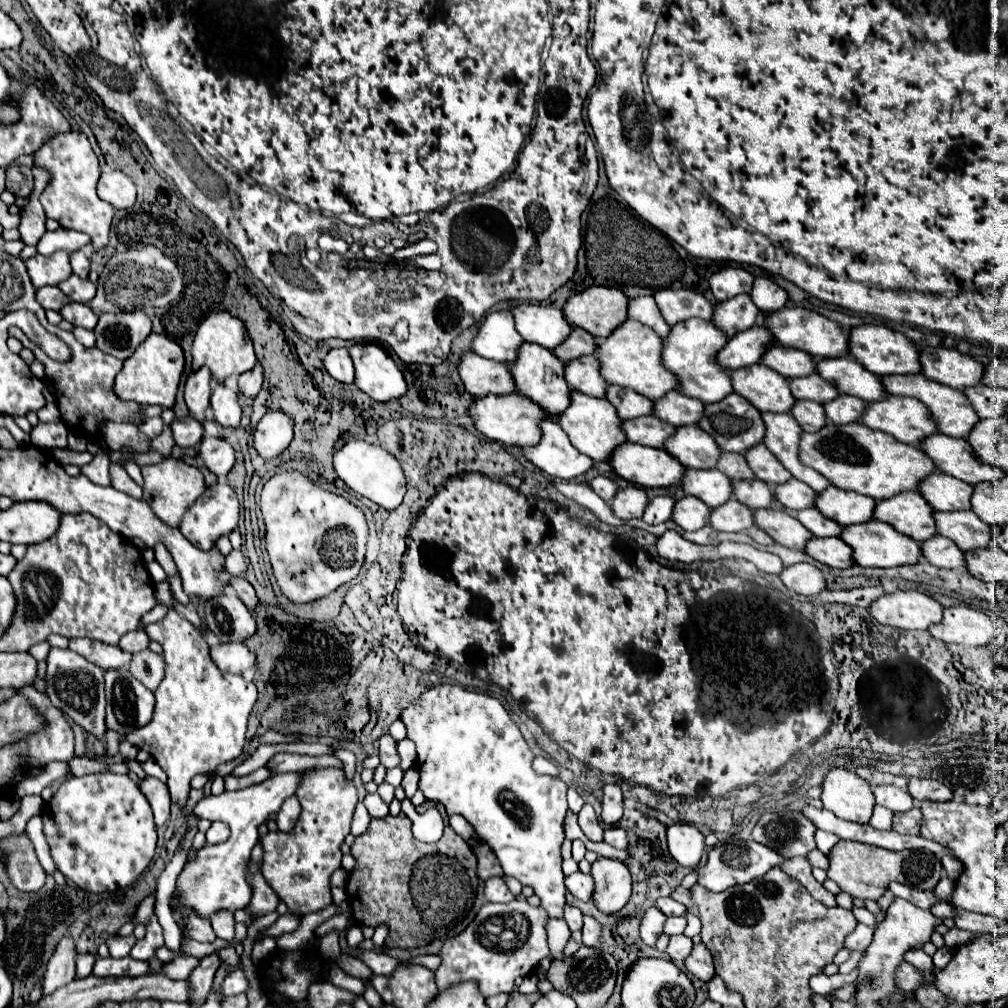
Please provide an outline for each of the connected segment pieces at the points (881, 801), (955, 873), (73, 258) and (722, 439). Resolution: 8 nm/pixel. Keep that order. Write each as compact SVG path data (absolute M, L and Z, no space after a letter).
M878 785L874 789L874 797L878 805L884 805L892 811L910 811L914 807L914 799L906 789L898 789L892 785Z
M952 855L943 857L941 863L947 876L953 880L957 880L963 871L963 864Z
M74 251L70 255L70 265L72 265L72 273L76 273L78 277L88 277L88 269L90 269L90 261L82 251Z
M736 393L726 395L726 399L722 399L720 403L704 405L704 419L700 419L700 423L696 425L700 425L702 431L708 431L708 435L712 435L716 443L720 443L722 451L732 451L732 453L744 453L748 447L760 443L764 437L764 423L760 411Z

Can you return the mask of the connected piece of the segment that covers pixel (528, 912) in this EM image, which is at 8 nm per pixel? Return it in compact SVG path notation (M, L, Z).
M526 899L482 905L474 921L462 933L444 941L440 949L442 963L434 973L438 989L446 989L452 983L476 979L484 997L510 993L518 975L532 975L534 967L550 955L544 929L546 921L548 913L542 907L528 905Z

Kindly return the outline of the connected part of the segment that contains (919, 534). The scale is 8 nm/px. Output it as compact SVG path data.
M902 491L902 493L898 493L898 495L890 497L890 499L878 501L876 507L874 507L874 519L876 521L892 525L898 533L908 535L914 541L924 541L924 539L930 539L932 535L936 535L932 513L934 513L934 509L916 491Z

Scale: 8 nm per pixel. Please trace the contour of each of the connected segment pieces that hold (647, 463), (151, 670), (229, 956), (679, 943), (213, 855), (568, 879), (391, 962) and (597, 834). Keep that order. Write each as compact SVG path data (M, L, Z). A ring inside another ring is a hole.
M624 443L608 461L610 469L628 483L640 487L670 487L682 481L684 465L662 449L652 449L636 443Z
M144 649L136 655L132 655L130 673L140 683L144 683L150 691L156 691L156 687L162 681L162 675L164 675L164 661L158 653L152 653L150 649Z
M222 949L222 951L218 951L218 955L222 957L222 963L224 963L224 965L242 968L242 963L240 963L240 957L236 955L236 951L234 951L234 949Z
M672 935L670 943L666 947L666 953L670 955L670 959L674 961L684 961L692 951L692 939L686 935Z
M280 773L266 779L260 785L252 785L242 791L224 791L222 795L204 795L196 805L194 813L199 819L223 821L230 825L231 836L223 843L210 845L204 855L198 855L196 861L188 863L176 887L180 889L180 903L194 907L202 917L210 919L212 913L220 909L236 911L248 905L252 899L252 887L248 887L246 873L248 873L248 859L252 847L258 843L258 827L280 809L280 803L286 797L292 797L298 787L300 775L298 773Z
M576 871L572 875L566 875L564 883L566 883L566 889L574 897L578 897L582 901L590 901L592 899L592 877L590 875L584 875L584 873Z
M354 949L354 957L362 959L362 961L364 961L374 973L378 973L378 975L382 975L382 973L388 975L392 969L396 969L396 963L400 963L400 961L396 961L396 959L392 959L392 957L384 955L384 953L360 951L360 949Z
M584 805L578 813L578 825L580 829L584 831L584 835L592 841L602 841L602 827L596 819L596 813L594 813L594 807L592 805Z

